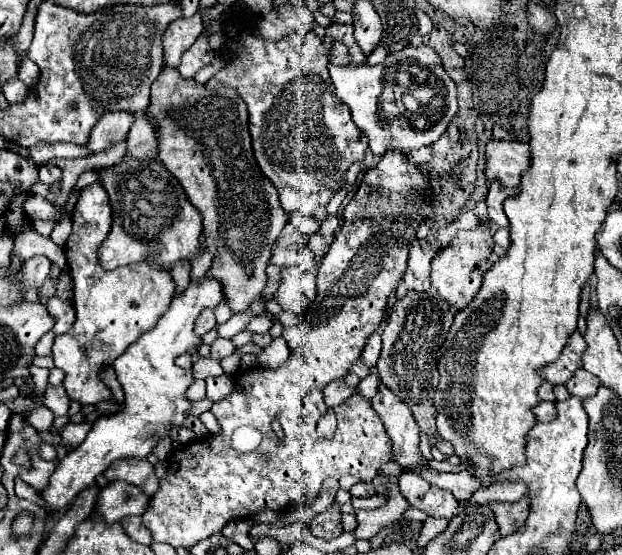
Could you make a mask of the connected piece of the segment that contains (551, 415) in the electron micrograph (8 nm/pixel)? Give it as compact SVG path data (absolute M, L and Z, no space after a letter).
M538 403L534 407L534 415L542 423L550 423L556 419L556 405L554 403Z

